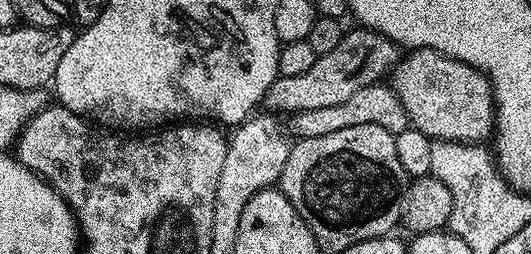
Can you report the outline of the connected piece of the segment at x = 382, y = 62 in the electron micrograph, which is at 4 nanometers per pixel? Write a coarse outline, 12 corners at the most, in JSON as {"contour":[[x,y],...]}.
{"contour":[[362,25],[301,77],[279,75],[262,106],[341,105],[383,83],[399,44]]}

